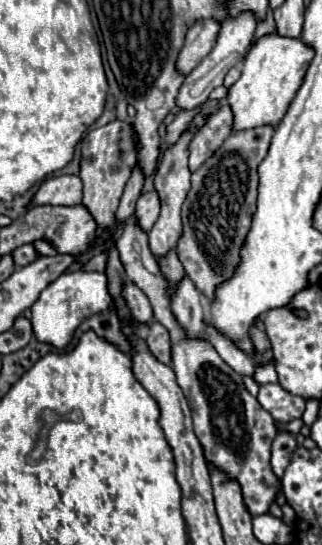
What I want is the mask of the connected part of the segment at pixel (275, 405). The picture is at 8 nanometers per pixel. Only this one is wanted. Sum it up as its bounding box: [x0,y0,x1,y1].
[257,383,305,423]

